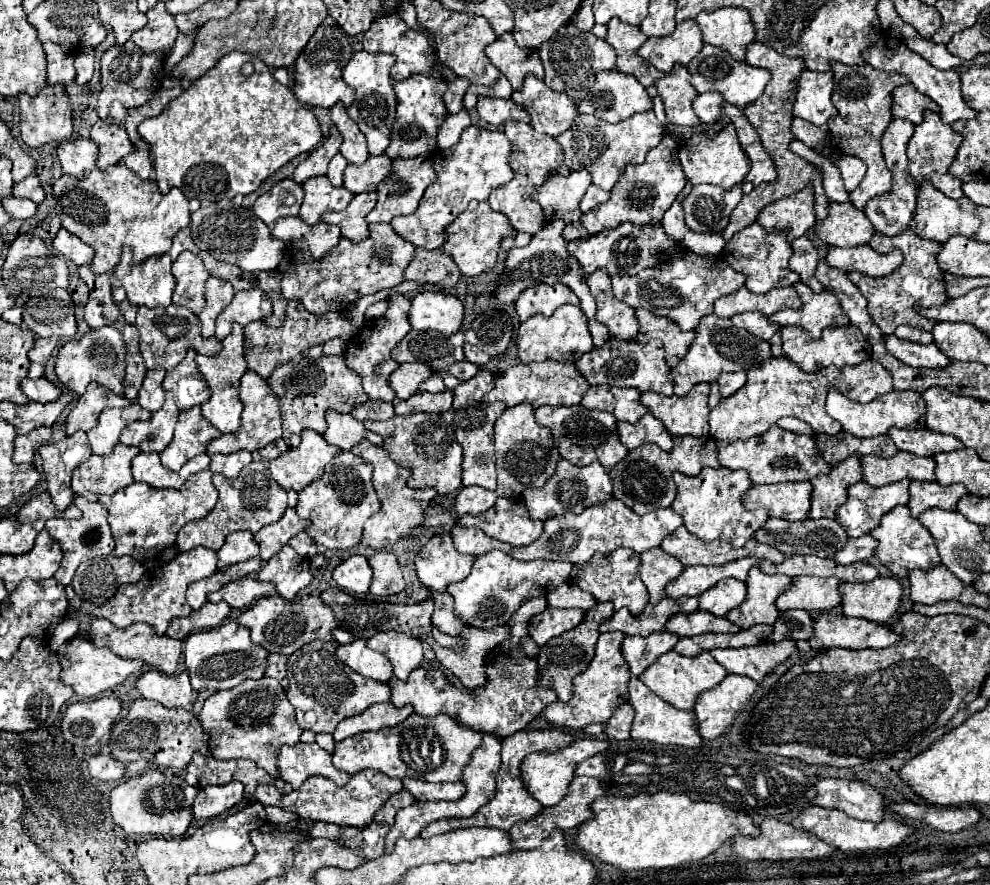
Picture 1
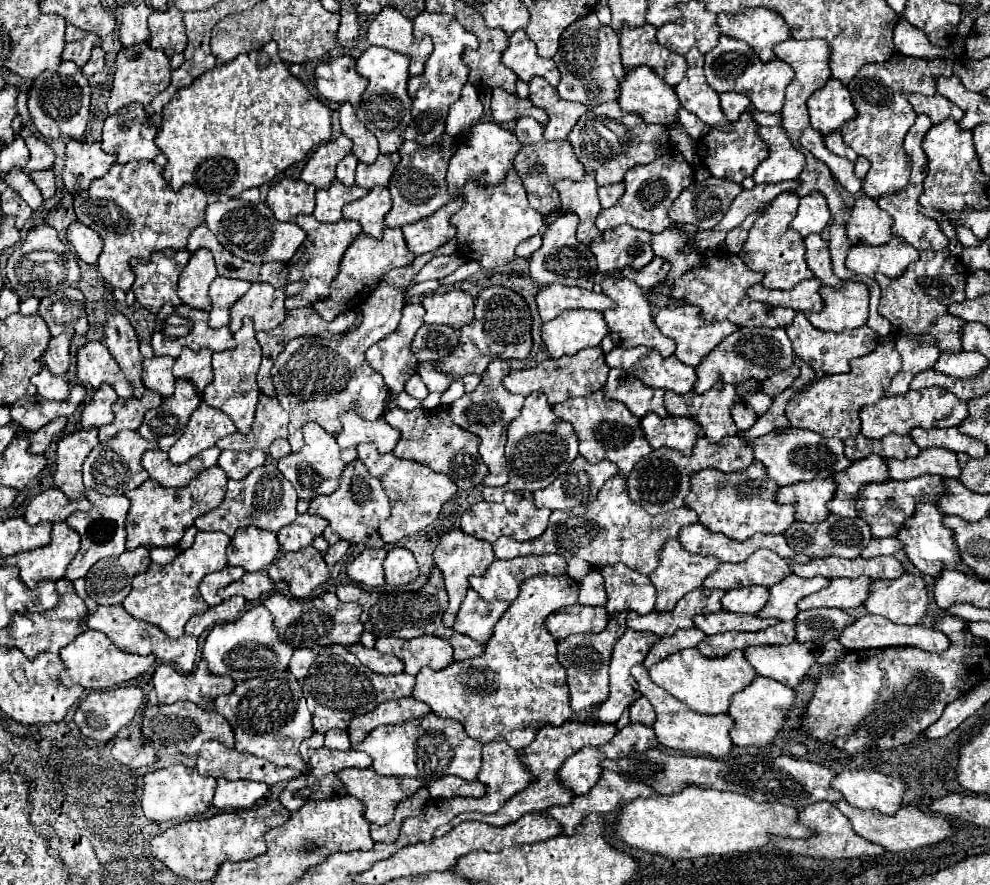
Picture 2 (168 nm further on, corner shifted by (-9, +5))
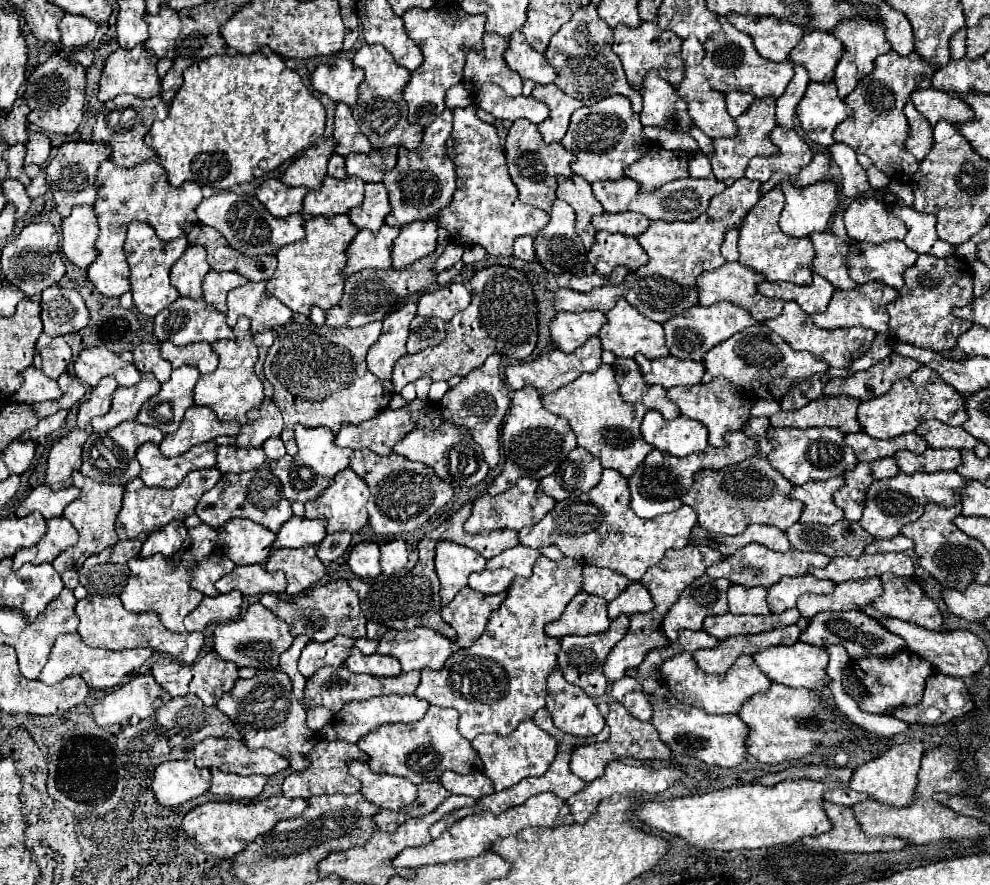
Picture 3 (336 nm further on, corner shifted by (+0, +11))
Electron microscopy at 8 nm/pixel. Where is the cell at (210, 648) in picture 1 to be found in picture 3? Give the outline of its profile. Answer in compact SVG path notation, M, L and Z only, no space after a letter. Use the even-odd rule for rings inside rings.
M254 603L246 609L246 613L228 623L218 623L212 631L212 649L224 659L232 661L236 667L256 667L256 669L272 669L278 665L280 653L284 653L292 645L292 635L288 625L278 619L272 611L268 611L262 603Z

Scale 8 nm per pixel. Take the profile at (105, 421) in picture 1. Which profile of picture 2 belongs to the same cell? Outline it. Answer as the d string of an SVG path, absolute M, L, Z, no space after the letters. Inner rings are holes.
M146 391L157 394L157 397L151 393L144 393L145 395L141 399L117 399L115 401L115 405L113 405L115 419L113 419L113 423L99 429L99 441L107 441L107 439L115 437L123 429L139 429L145 411L161 405L161 401L163 401L163 397L156 391Z

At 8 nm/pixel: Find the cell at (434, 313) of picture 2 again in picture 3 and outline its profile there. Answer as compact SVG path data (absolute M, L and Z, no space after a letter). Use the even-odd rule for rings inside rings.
M448 283L432 293L424 293L418 299L418 315L438 317L450 321L454 313L466 309L470 303L470 291L462 283Z

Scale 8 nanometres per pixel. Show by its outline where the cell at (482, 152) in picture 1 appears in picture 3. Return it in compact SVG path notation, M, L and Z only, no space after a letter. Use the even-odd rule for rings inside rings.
M436 219L414 221L414 223L404 225L400 235L394 241L392 267L402 269L420 257L430 255L436 247L436 237L438 237Z

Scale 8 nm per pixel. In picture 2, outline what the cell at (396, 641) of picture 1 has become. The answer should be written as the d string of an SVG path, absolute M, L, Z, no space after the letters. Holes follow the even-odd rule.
M421 635L409 641L395 637L379 637L375 649L401 659L405 663L405 673L411 675L417 675L425 665L439 671L453 663L451 645L445 639L433 635Z

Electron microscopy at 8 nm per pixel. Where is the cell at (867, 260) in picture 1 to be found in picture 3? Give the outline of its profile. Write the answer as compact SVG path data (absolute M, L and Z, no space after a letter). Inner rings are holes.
M886 241L882 245L856 243L850 247L846 257L848 275L856 283L882 281L894 289L900 289L906 267L912 267L916 253L908 249L902 241Z

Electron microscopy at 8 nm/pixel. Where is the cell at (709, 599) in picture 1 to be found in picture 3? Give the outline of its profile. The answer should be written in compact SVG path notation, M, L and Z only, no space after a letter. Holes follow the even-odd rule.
M730 585L728 587L728 609L734 615L766 615L766 589L764 587L740 587Z

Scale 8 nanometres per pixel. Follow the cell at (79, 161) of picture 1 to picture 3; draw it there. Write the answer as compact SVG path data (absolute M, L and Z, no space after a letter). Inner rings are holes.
M64 141L58 147L56 157L46 167L46 175L48 175L48 185L50 185L54 201L56 201L56 211L62 217L68 217L72 207L76 207L76 205L92 205L94 203L94 199L96 199L96 191L94 191L96 169L108 157L110 157L110 147L106 143Z

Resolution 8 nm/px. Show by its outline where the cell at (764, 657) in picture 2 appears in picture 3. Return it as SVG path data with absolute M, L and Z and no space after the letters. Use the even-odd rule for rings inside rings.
M798 641L794 645L766 647L752 659L766 677L788 687L818 689L826 679L828 655L822 647L814 647L810 643Z

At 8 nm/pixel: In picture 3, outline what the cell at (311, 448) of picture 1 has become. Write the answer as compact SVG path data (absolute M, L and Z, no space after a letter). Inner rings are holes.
M296 425L296 445L298 445L298 455L290 457L284 455L282 459L276 459L270 463L272 473L282 481L284 487L284 497L288 501L310 501L316 499L334 479L334 475L342 469L348 467L350 457L352 457L352 449L342 449L334 445L334 433L328 427L314 427L308 429L304 425Z

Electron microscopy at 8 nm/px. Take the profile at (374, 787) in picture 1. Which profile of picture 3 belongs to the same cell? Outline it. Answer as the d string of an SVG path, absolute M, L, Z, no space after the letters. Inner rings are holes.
M350 761L348 771L362 783L360 793L380 809L398 811L416 799L416 785L404 777L374 773L370 771L368 763L362 761Z

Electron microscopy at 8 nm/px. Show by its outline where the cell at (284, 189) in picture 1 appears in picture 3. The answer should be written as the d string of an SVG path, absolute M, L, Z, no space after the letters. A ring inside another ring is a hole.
M268 179L256 189L256 197L274 217L288 217L302 211L304 187L290 187L280 179Z

